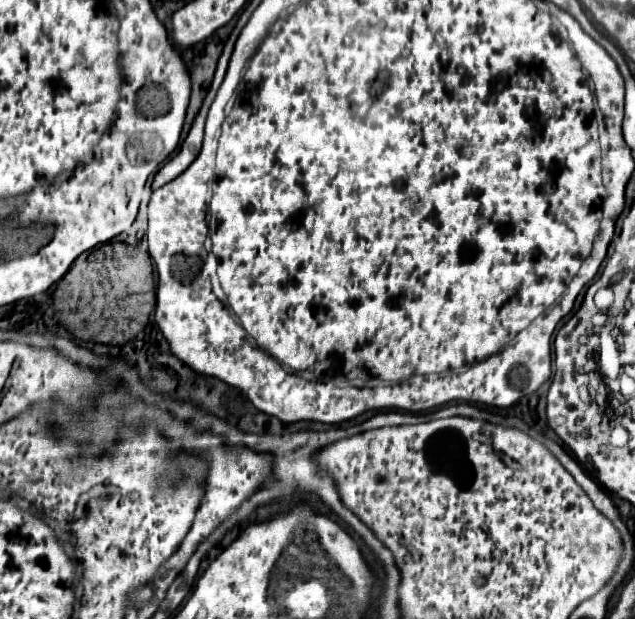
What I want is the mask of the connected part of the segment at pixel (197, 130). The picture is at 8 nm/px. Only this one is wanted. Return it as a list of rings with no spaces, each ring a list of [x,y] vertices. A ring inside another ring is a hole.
[[[205,97],[203,101],[203,107],[201,111],[197,113],[193,125],[191,125],[191,131],[187,135],[187,139],[183,141],[181,149],[177,155],[173,155],[173,159],[169,159],[153,177],[153,183],[151,183],[151,189],[159,189],[163,187],[167,181],[173,181],[177,175],[181,175],[191,163],[193,159],[197,157],[197,151],[201,149],[201,141],[203,141],[203,125],[205,125],[205,119],[207,119],[207,111],[209,111],[209,105],[213,103],[213,97]]]

